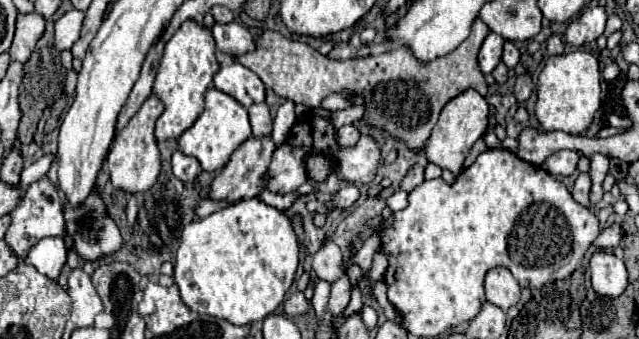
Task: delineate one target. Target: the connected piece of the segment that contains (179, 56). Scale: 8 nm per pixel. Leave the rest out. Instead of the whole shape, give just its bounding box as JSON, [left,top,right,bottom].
[153,19,219,141]

